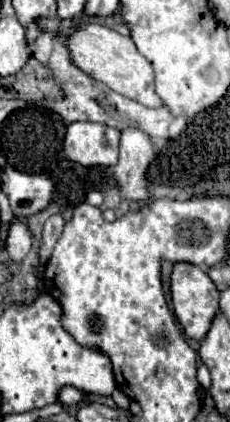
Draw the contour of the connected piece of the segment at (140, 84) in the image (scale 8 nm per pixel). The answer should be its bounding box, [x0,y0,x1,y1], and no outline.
[69,23,161,107]

